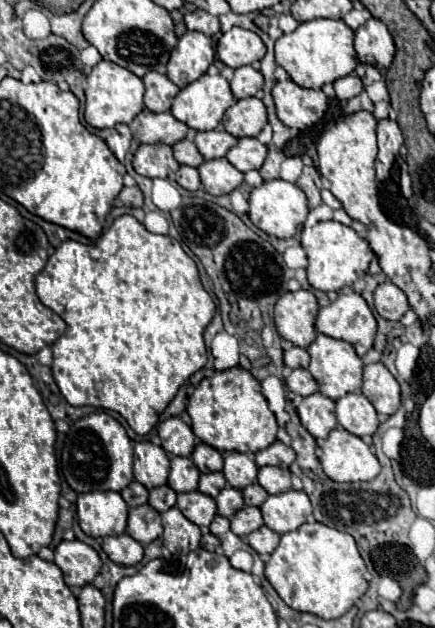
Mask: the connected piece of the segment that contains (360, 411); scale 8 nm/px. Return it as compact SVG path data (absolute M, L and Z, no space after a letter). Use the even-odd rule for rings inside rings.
M350 393L336 401L338 423L352 435L364 437L378 429L378 415L372 403L362 393Z

